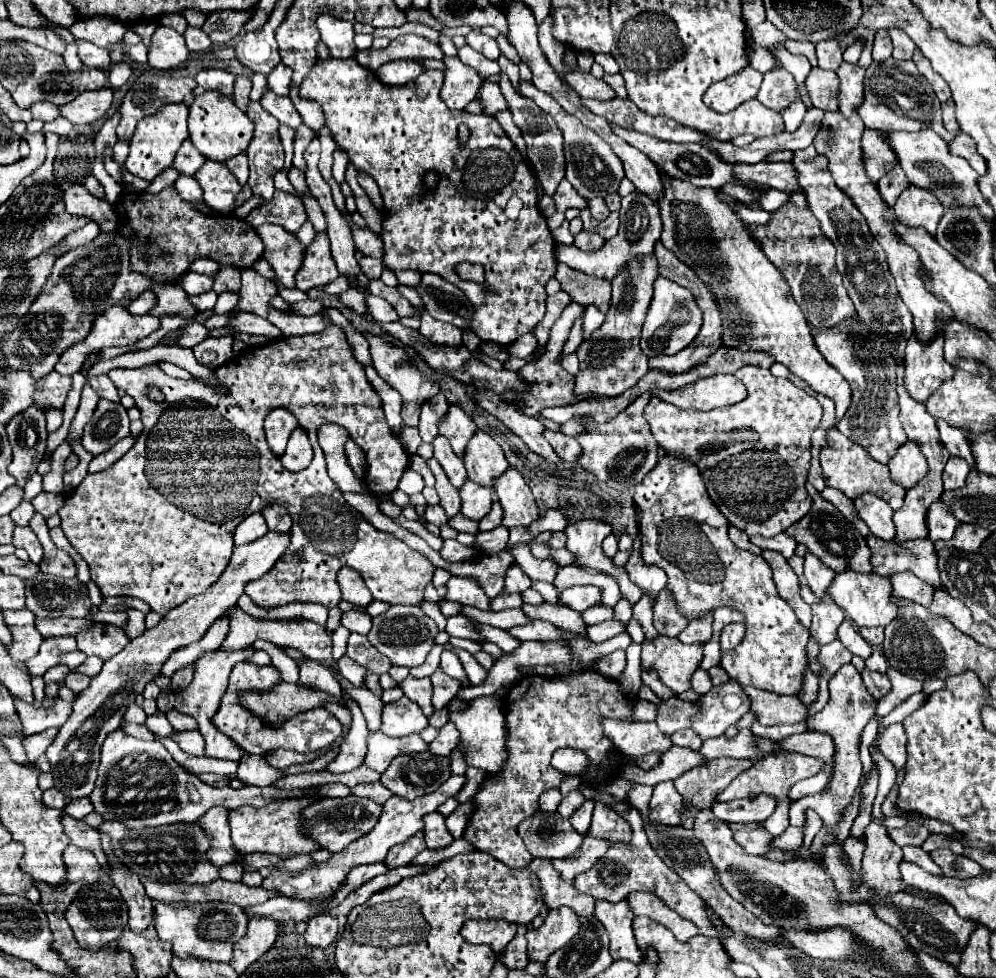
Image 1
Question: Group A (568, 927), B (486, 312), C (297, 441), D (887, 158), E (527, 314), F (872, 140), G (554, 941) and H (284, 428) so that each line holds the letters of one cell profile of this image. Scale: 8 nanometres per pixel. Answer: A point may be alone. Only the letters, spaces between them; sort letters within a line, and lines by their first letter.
A G
B E
C
D F
H

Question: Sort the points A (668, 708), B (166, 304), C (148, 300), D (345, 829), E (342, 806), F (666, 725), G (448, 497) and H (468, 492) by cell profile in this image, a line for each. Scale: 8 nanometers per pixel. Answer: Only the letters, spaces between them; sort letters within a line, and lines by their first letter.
A F
B
C
D E
G
H

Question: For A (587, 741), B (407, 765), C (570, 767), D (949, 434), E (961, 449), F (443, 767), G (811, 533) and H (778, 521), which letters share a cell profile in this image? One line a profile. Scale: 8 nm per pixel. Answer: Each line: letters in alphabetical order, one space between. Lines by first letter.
A
B F
C
D E
G
H

